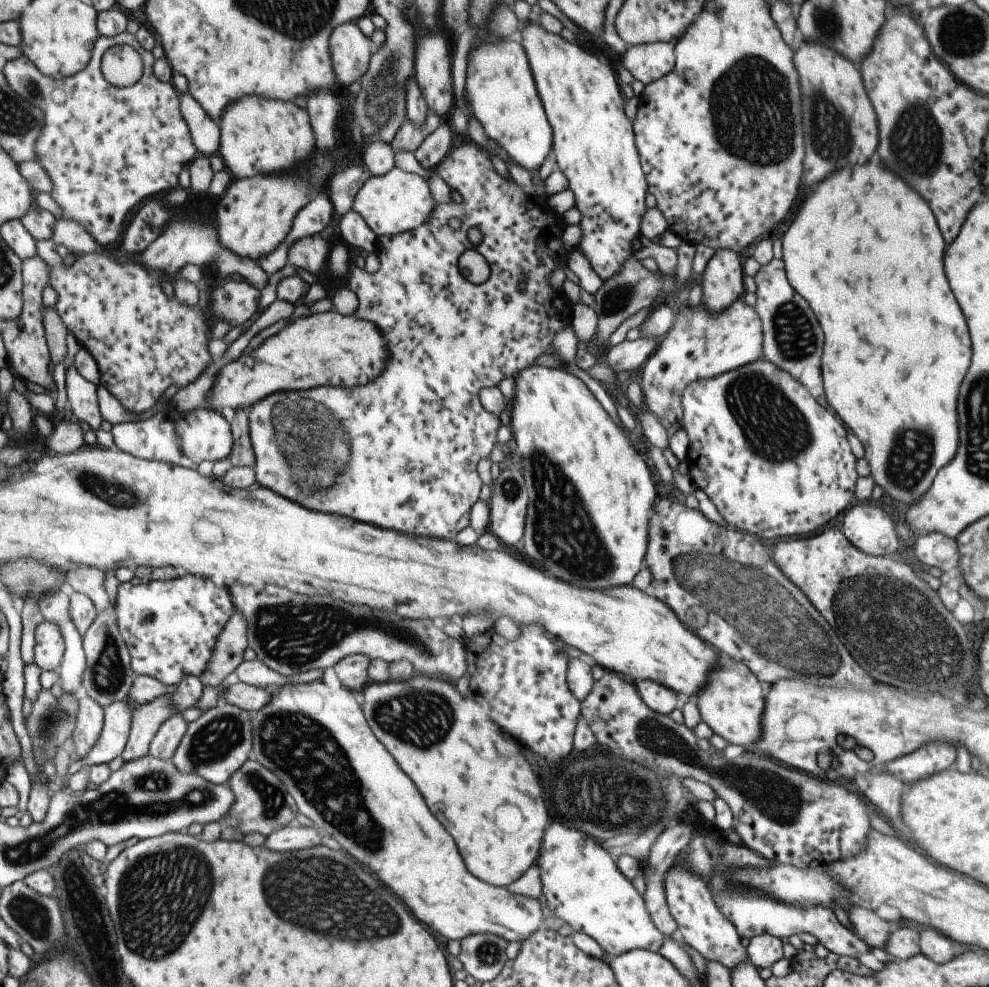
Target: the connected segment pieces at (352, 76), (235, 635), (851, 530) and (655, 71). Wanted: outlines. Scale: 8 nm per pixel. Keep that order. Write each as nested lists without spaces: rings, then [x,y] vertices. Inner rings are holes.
[[[355,22],[341,23],[331,30],[331,34],[329,34],[329,58],[331,58],[331,68],[333,68],[333,74],[335,74],[335,80],[341,86],[347,88],[367,72],[369,54],[371,54],[369,38],[363,35]]]
[[[234,609],[229,620],[223,625],[215,648],[213,656],[209,658],[205,670],[197,676],[201,686],[211,686],[216,688],[234,672],[237,665],[243,661],[243,650],[247,648],[247,626],[243,620],[243,614]]]
[[[867,502],[848,509],[841,518],[840,531],[855,548],[878,557],[897,550],[899,538],[889,514]]]
[[[647,42],[627,46],[622,65],[641,84],[659,80],[674,68],[673,42]]]

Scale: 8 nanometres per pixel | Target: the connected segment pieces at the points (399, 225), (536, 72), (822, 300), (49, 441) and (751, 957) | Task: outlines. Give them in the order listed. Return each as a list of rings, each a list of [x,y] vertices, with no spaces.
[[[397,167],[391,168],[383,176],[370,176],[355,192],[351,202],[351,212],[359,214],[376,237],[395,236],[425,226],[435,208],[427,179],[407,173]]]
[[[527,24],[521,30],[521,46],[525,48],[525,56],[529,60],[539,98],[543,102],[547,122],[553,130],[551,152],[555,156],[557,168],[567,178],[574,206],[579,211],[579,216],[582,216],[578,224],[581,238],[576,250],[589,262],[599,280],[605,282],[621,270],[629,254],[633,255],[631,244],[635,238],[641,237],[639,222],[646,210],[643,200],[647,183],[635,150],[631,124],[623,114],[622,90],[619,90],[618,81],[607,65],[603,66],[598,58],[593,58],[585,50],[577,48],[577,44],[565,42],[559,34],[543,32],[539,26]]]
[[[869,160],[865,166],[845,166],[839,172],[833,172],[831,178],[817,184],[811,194],[801,202],[795,218],[789,224],[782,237],[782,260],[787,282],[797,290],[801,298],[807,300],[811,312],[815,314],[817,322],[821,324],[825,344],[821,352],[821,380],[823,380],[823,394],[831,410],[841,418],[841,422],[857,436],[863,446],[863,458],[869,464],[871,478],[883,490],[883,494],[896,505],[900,502],[911,505],[923,496],[931,486],[935,474],[941,466],[945,466],[955,450],[957,450],[957,420],[955,420],[955,400],[957,388],[967,372],[969,358],[971,358],[971,342],[965,328],[965,318],[961,320],[961,310],[951,292],[947,292],[947,280],[943,274],[943,238],[933,214],[925,206],[925,202],[911,192],[899,178],[891,172],[881,170],[877,160]]]
[[[70,416],[69,420],[61,420],[52,429],[51,434],[45,438],[45,443],[49,450],[53,450],[55,454],[69,454],[75,452],[83,441],[83,431],[79,426],[81,422],[77,418]]]
[[[770,934],[752,936],[746,940],[746,955],[748,960],[757,969],[769,968],[782,958],[781,940]]]

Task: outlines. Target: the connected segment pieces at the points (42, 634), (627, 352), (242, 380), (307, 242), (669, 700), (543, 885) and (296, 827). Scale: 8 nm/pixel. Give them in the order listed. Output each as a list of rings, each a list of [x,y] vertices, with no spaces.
[[[40,622],[35,627],[33,662],[40,670],[56,671],[64,652],[63,638],[53,622]]]
[[[638,338],[634,341],[624,340],[614,346],[607,345],[603,360],[606,360],[607,366],[615,375],[619,372],[631,372],[639,368],[639,364],[643,364],[649,354],[653,354],[657,342],[658,340],[651,338]]]
[[[329,310],[293,320],[277,334],[263,340],[255,350],[239,352],[237,360],[227,362],[217,372],[203,400],[211,410],[227,406],[235,411],[281,390],[307,390],[322,385],[355,388],[377,378],[385,362],[387,344],[375,324],[355,318],[353,313],[341,316]]]
[[[318,235],[299,238],[287,250],[287,264],[308,274],[323,274],[330,248],[331,245]]]
[[[647,679],[636,681],[634,687],[649,710],[668,716],[675,709],[677,694],[671,688]]]
[[[551,816],[534,863],[539,866],[540,891],[545,896],[546,909],[563,920],[566,931],[585,933],[607,955],[619,956],[635,949],[658,952],[663,935],[653,926],[643,898],[599,843]]]
[[[294,822],[266,836],[262,846],[275,852],[293,852],[319,844],[321,844],[321,833],[316,827],[306,827]]]

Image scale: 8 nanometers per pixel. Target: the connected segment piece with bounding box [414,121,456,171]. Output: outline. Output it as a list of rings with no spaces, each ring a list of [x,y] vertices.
[[[441,122],[433,132],[422,140],[414,151],[419,166],[434,171],[435,166],[446,156],[455,133],[449,122]]]

